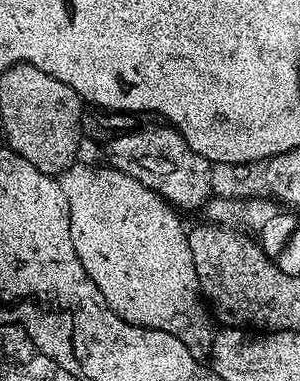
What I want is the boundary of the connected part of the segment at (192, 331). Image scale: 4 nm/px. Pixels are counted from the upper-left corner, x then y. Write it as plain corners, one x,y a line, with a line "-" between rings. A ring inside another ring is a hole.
76,161
62,172
60,182
68,201
72,249
76,249
80,265
84,265
88,277
96,289
100,289
106,304
124,321
153,331
172,333
176,341
184,341
184,349
188,349
192,357
199,361
209,360
216,323
196,277
190,236
187,228
182,228
182,219
178,216
181,214
157,191
148,189
136,181
136,177
109,165
85,167
82,161

